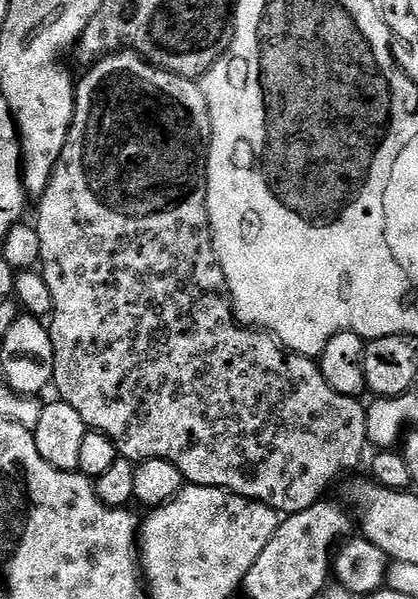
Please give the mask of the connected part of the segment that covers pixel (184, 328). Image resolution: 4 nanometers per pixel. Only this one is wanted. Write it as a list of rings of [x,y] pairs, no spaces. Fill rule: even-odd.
[[[127,49],[113,51],[111,55],[105,55],[103,59],[96,60],[85,71],[88,72],[81,79],[79,76],[76,83],[76,112],[68,130],[66,143],[62,145],[62,153],[58,157],[56,168],[52,170],[52,180],[49,181],[44,194],[39,196],[38,203],[40,203],[40,208],[36,211],[36,219],[34,218],[38,241],[42,241],[42,253],[40,254],[38,267],[44,276],[46,285],[50,289],[50,297],[54,297],[53,312],[50,316],[50,330],[52,333],[52,344],[54,345],[54,373],[52,374],[54,391],[60,394],[57,396],[59,396],[62,402],[70,405],[70,409],[74,409],[79,413],[82,421],[88,428],[94,431],[101,431],[106,437],[110,437],[114,441],[117,452],[125,459],[133,461],[142,459],[170,461],[174,465],[178,465],[178,469],[191,486],[217,487],[223,491],[233,491],[236,495],[266,504],[267,507],[274,509],[284,517],[294,513],[302,513],[302,509],[310,509],[310,505],[321,502],[327,496],[324,494],[331,489],[332,483],[338,482],[343,475],[350,474],[363,461],[364,447],[367,448],[369,446],[368,413],[365,404],[360,399],[346,397],[328,384],[326,377],[320,372],[320,364],[316,359],[308,359],[304,355],[299,355],[296,351],[287,351],[284,344],[270,331],[261,331],[255,327],[245,327],[237,319],[236,312],[232,310],[232,294],[228,291],[226,273],[222,273],[222,265],[218,261],[216,250],[212,244],[212,226],[208,216],[208,140],[212,137],[212,126],[210,125],[204,90],[200,87],[197,80],[187,79],[181,75],[171,75],[169,71],[163,71],[161,67],[147,63],[141,55],[137,55],[136,52]]]

